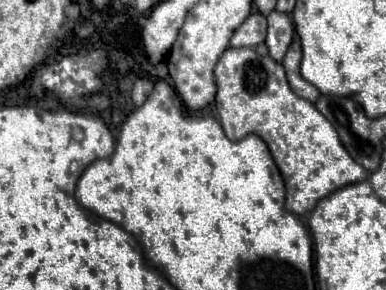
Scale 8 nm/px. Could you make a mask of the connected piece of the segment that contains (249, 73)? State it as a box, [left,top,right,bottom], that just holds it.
[214,47,368,215]

